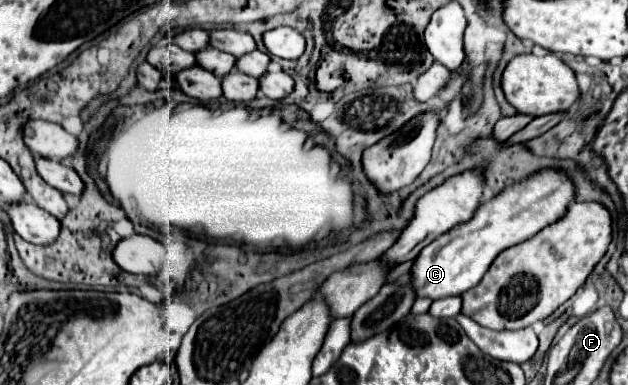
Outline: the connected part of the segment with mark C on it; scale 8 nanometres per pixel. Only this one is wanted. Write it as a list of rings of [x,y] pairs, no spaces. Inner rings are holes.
[[[541,171],[527,181],[507,187],[503,193],[483,203],[469,221],[455,225],[415,257],[411,267],[411,289],[415,291],[415,297],[437,301],[477,287],[493,259],[503,249],[517,245],[533,237],[533,233],[541,231],[543,227],[555,223],[559,217],[563,217],[571,199],[573,185],[569,177],[559,171]]]

